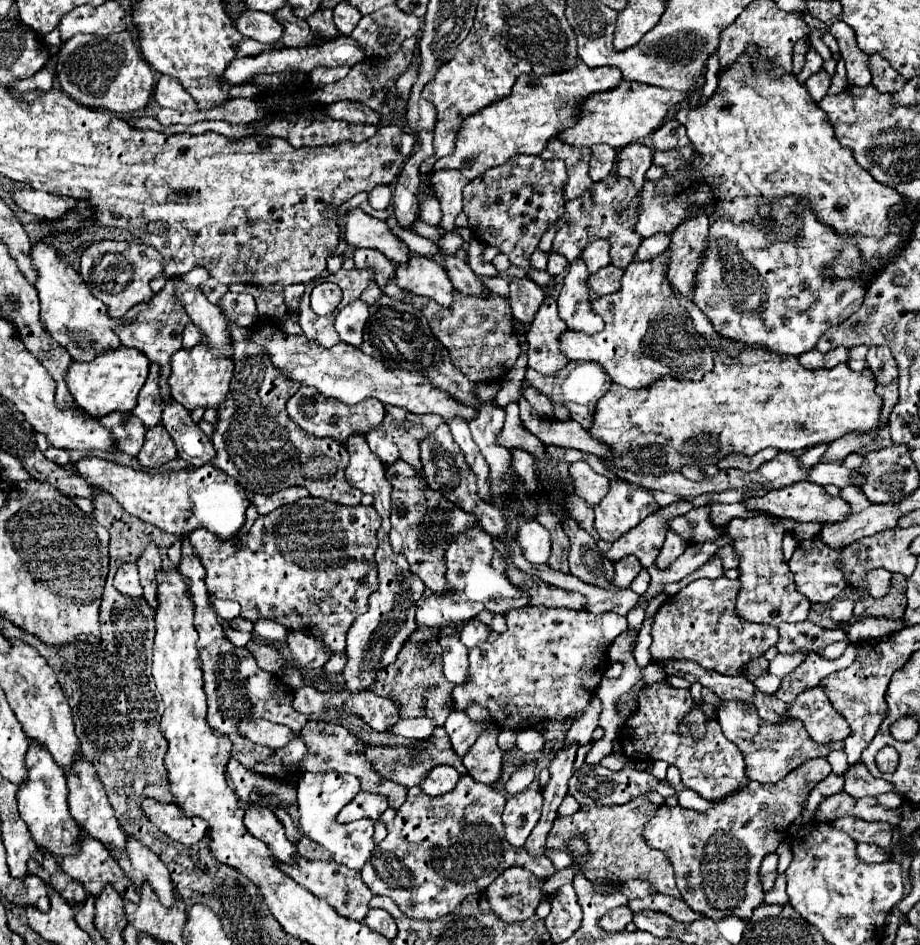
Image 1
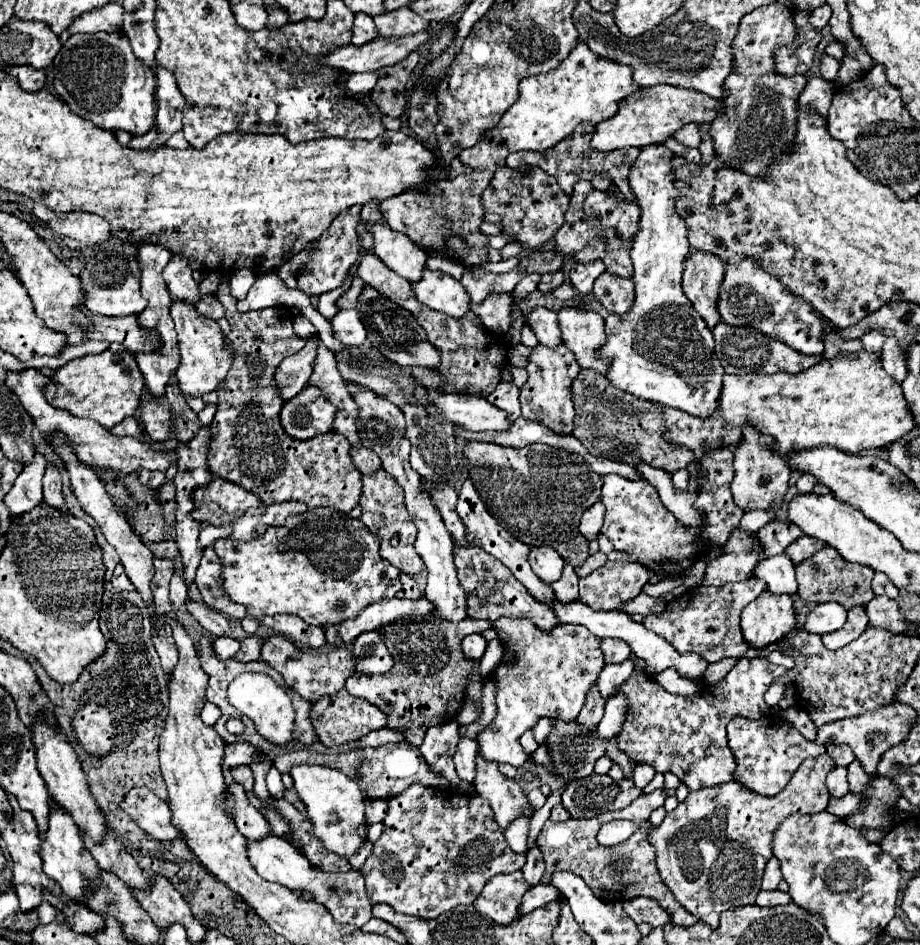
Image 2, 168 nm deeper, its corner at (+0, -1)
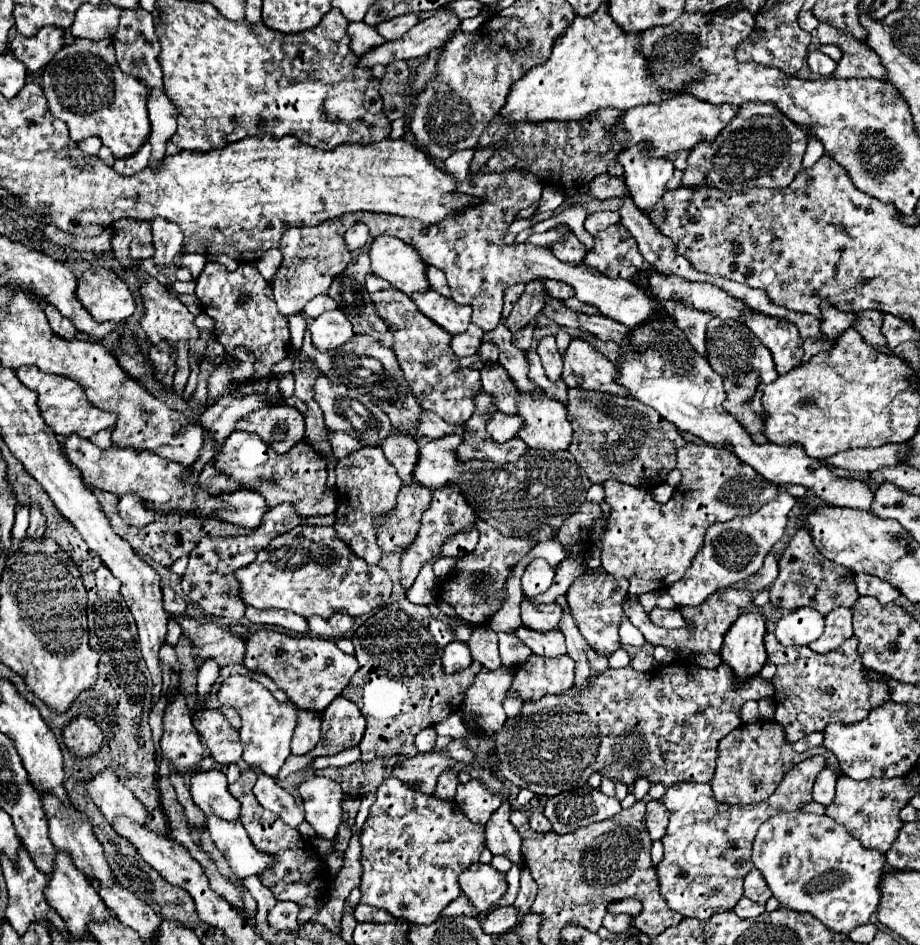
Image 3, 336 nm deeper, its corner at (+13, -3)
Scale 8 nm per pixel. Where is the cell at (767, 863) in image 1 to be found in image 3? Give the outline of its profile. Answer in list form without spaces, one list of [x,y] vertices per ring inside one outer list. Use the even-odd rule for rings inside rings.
[[[752,868],[750,874],[746,876],[746,880],[744,880],[744,896],[748,896],[754,902],[760,902],[760,904],[766,904],[766,900],[772,896],[772,892],[768,890],[768,884],[764,882],[760,870]]]

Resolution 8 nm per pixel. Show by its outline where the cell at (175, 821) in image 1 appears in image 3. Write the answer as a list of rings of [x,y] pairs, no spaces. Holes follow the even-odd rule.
[[[104,770],[88,780],[88,792],[94,804],[102,810],[106,820],[114,824],[120,816],[126,816],[138,824],[146,824],[148,810],[144,804],[118,780],[112,770]]]

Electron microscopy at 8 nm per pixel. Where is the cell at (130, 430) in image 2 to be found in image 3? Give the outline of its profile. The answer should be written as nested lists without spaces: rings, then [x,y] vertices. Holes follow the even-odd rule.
[[[104,428],[104,430],[100,430],[98,434],[94,434],[90,440],[96,444],[96,446],[100,446],[100,448],[110,448],[112,446],[112,428]]]

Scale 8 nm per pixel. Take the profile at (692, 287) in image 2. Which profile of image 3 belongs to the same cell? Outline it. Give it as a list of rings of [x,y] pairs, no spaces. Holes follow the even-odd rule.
[[[674,300],[674,318],[676,318],[678,326],[688,334],[688,340],[692,342],[692,346],[696,350],[700,350],[700,354],[704,354],[704,350],[706,350],[706,346],[704,346],[706,324],[714,318],[714,314],[704,312],[704,310],[696,310],[694,306],[688,306],[682,300]]]

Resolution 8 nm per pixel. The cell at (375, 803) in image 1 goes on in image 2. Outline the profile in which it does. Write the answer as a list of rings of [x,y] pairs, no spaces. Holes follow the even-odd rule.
[[[367,800],[365,802],[365,820],[367,824],[377,824],[385,820],[387,800]]]

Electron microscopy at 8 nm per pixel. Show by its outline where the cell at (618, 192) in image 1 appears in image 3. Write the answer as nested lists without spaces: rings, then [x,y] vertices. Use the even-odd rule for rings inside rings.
[[[612,224],[596,234],[594,248],[588,250],[584,264],[604,276],[630,280],[644,266],[644,258],[630,232],[622,224]]]

